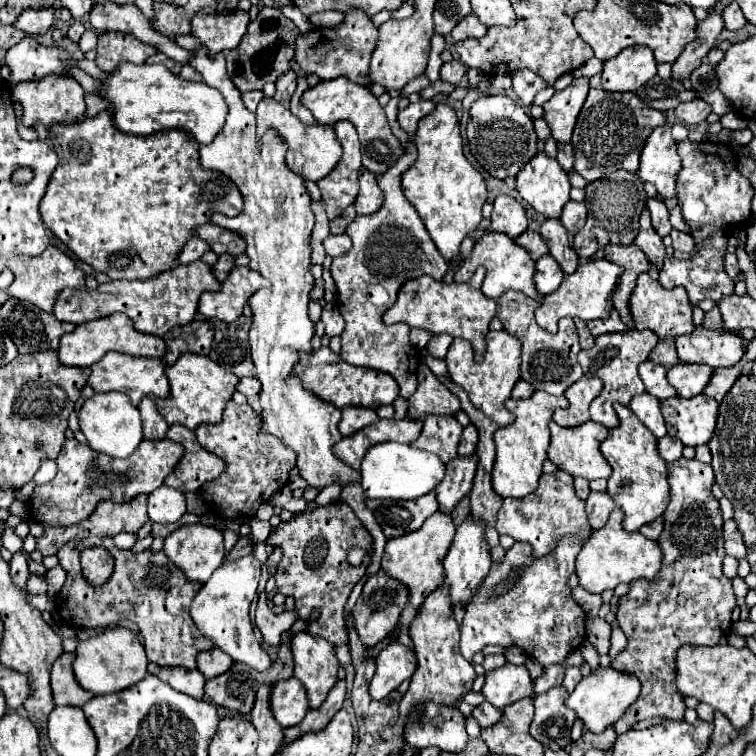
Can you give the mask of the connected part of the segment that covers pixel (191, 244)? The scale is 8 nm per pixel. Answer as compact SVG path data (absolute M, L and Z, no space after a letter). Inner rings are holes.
M194 236L194 238L190 238L190 240L184 244L182 252L178 254L178 264L196 262L196 260L200 260L200 256L202 256L206 250L210 250L210 246L208 246L204 240L200 240L200 238Z

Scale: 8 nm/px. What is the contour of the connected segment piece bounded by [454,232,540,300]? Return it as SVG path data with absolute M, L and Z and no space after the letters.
M486 232L482 238L478 238L472 254L462 262L462 266L458 268L454 282L466 282L472 278L472 274L476 272L478 266L486 268L486 278L482 282L482 292L488 298L500 298L506 290L518 290L524 292L530 298L540 298L538 290L536 290L536 282L534 282L534 274L536 274L536 262L530 258L530 254L516 246L516 242L512 238L508 238L502 232Z

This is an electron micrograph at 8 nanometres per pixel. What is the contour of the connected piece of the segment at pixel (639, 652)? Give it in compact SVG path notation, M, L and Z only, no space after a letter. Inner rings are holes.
M680 458L678 462L668 464L668 484L670 484L670 502L662 514L664 530L656 544L662 548L662 568L660 574L652 582L634 582L630 592L620 598L618 604L618 624L628 638L628 646L612 658L612 666L620 672L636 674L642 682L640 698L624 716L624 730L632 726L636 720L644 718L684 718L684 700L676 688L676 652L684 644L718 644L722 636L732 630L730 614L736 606L736 598L732 592L732 580L722 572L724 552L724 534L722 534L722 512L718 500L712 496L714 472L710 464L702 464L698 460Z

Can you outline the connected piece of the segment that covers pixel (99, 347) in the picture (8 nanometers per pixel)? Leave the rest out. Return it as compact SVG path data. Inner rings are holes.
M112 314L108 318L100 318L80 324L74 328L74 332L64 334L64 338L60 338L60 346L58 346L58 360L64 366L78 366L78 368L88 368L92 364L96 364L108 350L114 352L122 352L122 354L130 354L130 356L152 356L152 358L162 358L164 356L164 340L156 338L156 336L142 336L138 330L134 330L132 320L124 314Z

